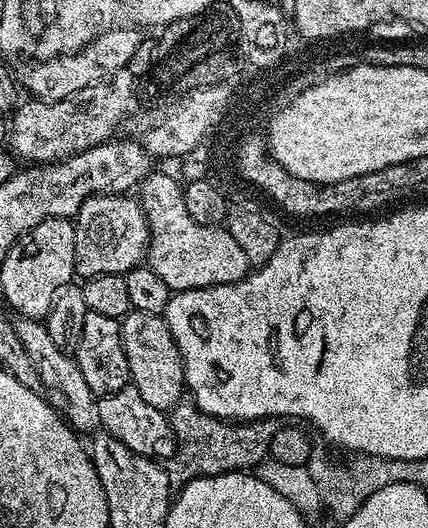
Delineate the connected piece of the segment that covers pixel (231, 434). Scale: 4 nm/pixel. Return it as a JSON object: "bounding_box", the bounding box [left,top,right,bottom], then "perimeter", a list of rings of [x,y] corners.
{"bounding_box":[164,400,280,492],"perimeter":[[[186,400],[174,406],[169,420],[174,427],[175,450],[174,456],[165,459],[164,469],[169,474],[169,488],[172,492],[182,490],[192,479],[208,475],[229,474],[234,470],[253,469],[269,457],[272,437],[280,429],[279,421],[274,418],[258,418],[252,423],[231,423],[225,419],[214,418]]]}

